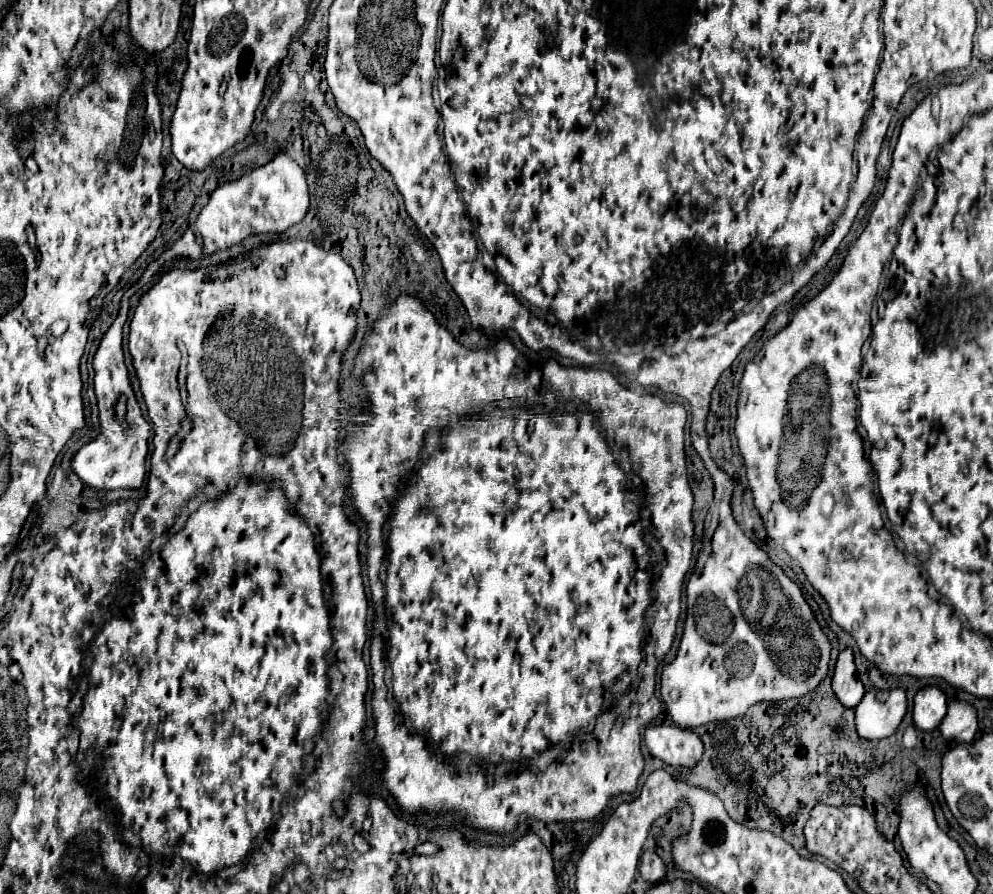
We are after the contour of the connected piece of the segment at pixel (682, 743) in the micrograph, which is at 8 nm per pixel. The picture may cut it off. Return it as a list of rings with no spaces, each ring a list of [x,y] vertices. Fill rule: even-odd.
[[[648,726],[644,744],[650,754],[672,766],[694,768],[704,754],[704,742],[692,728],[680,726]]]

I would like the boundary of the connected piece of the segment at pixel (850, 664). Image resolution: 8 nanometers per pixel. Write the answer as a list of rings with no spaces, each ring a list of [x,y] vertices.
[[[846,648],[846,650],[840,652],[838,662],[836,662],[836,670],[834,670],[832,688],[834,688],[836,696],[838,696],[838,700],[846,708],[854,708],[862,700],[864,684],[860,682],[858,674],[856,674],[856,664],[854,664],[852,648]]]

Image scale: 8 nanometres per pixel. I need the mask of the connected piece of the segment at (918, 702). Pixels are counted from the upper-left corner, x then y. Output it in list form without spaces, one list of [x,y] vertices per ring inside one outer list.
[[[924,686],[914,698],[914,724],[920,730],[934,730],[946,714],[948,696],[938,686]]]

